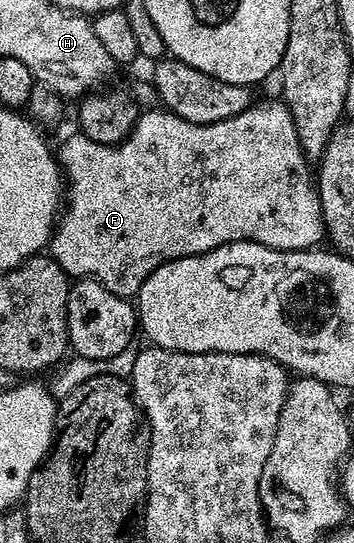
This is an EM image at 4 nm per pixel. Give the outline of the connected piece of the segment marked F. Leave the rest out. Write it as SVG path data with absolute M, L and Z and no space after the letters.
M281 100L255 101L244 112L228 116L228 120L216 120L212 124L192 124L165 108L146 108L139 113L128 137L115 146L96 144L96 140L88 140L88 136L80 132L73 133L56 146L58 165L64 171L64 209L57 219L48 247L49 257L54 258L56 264L60 264L62 271L71 279L91 278L104 284L108 292L121 298L133 299L144 284L144 280L148 280L148 276L152 276L152 272L165 262L187 258L193 254L203 254L229 242L259 242L273 250L308 250L317 247L321 243L318 241L323 241L322 205L318 199L315 179L312 177L312 166L300 148L300 140L296 136L296 124L292 120L290 110Z

